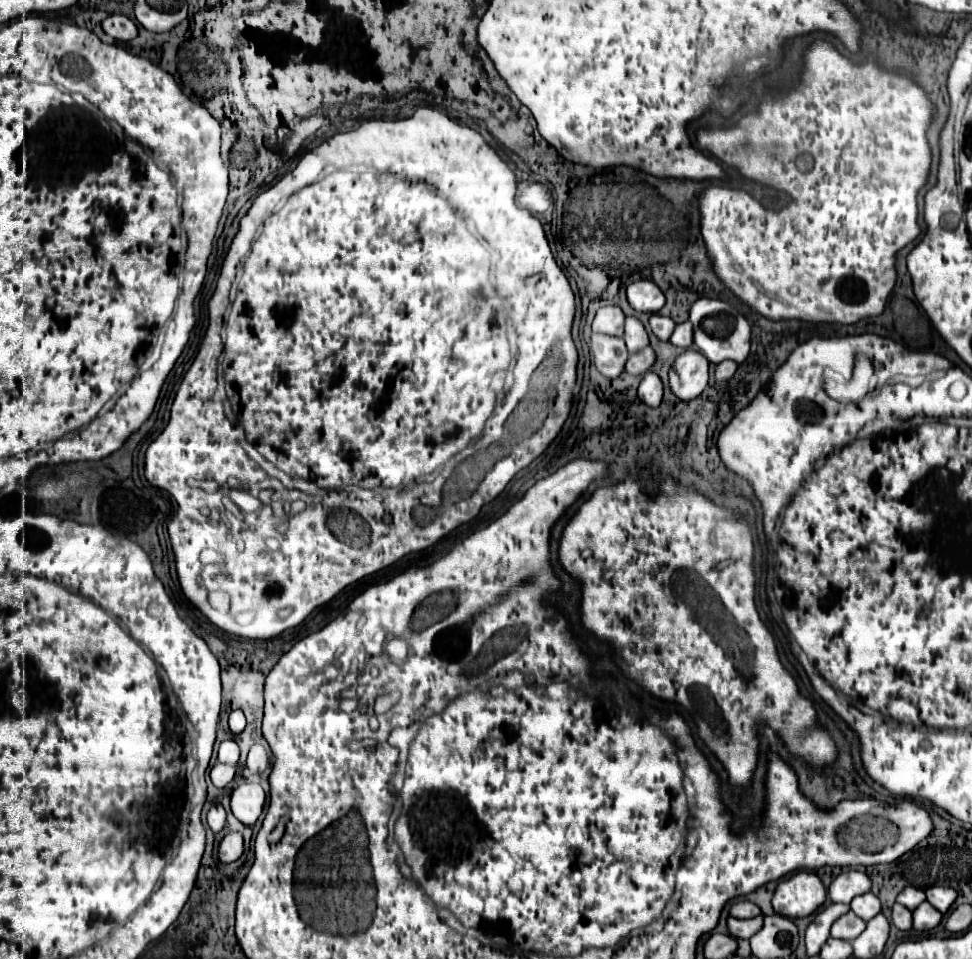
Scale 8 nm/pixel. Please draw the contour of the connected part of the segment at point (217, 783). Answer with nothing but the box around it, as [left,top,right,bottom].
[210,763,234,787]

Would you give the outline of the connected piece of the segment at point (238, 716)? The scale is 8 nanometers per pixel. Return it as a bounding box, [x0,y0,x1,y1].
[228,711,246,735]

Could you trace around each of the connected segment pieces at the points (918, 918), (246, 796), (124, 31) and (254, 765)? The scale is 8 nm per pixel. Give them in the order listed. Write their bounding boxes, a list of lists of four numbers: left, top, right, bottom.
[[912,901,942,931],[232,783,266,825],[102,15,138,41],[246,745,268,773]]

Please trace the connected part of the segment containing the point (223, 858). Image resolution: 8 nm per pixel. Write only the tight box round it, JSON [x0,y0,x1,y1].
[218,833,244,863]

